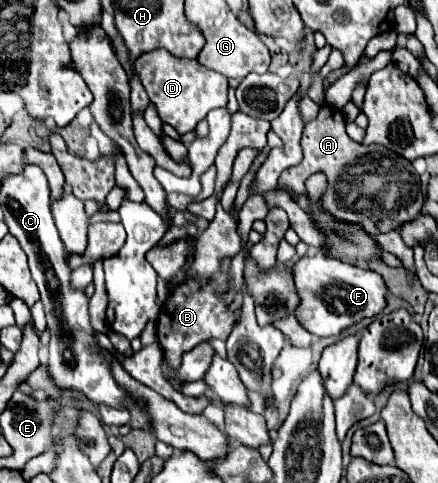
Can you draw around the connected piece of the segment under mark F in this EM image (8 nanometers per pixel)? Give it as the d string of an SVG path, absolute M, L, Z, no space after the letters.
M323 252L299 258L293 268L293 278L301 296L297 318L315 336L339 336L345 328L361 322L363 318L373 318L387 306L387 286L383 276L369 268L357 268L335 258L327 258Z

